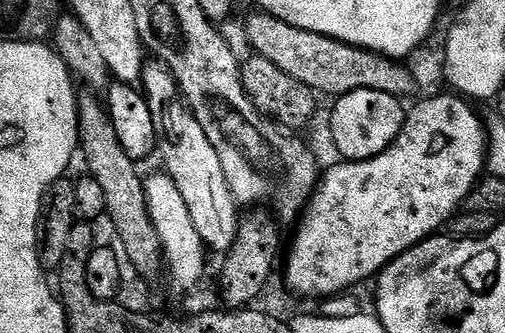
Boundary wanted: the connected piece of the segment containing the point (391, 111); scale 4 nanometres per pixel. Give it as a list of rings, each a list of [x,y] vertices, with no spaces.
[[[359,89],[340,96],[333,107],[333,116],[329,119],[329,131],[333,134],[333,143],[342,160],[360,161],[370,159],[379,153],[383,153],[399,137],[401,126],[405,123],[406,108],[401,108],[402,100],[396,95],[387,93],[375,93],[371,89]]]

